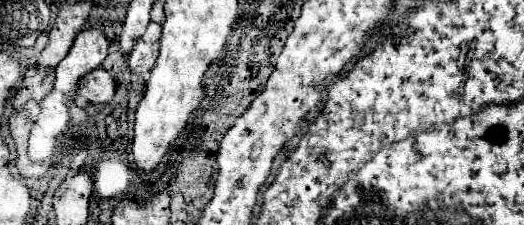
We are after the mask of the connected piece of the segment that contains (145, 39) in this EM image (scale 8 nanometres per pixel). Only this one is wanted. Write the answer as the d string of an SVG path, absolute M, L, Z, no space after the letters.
M151 22L145 34L137 40L135 48L131 50L129 68L133 74L147 78L151 68L155 68L155 60L159 56L159 36L161 36L161 26Z

